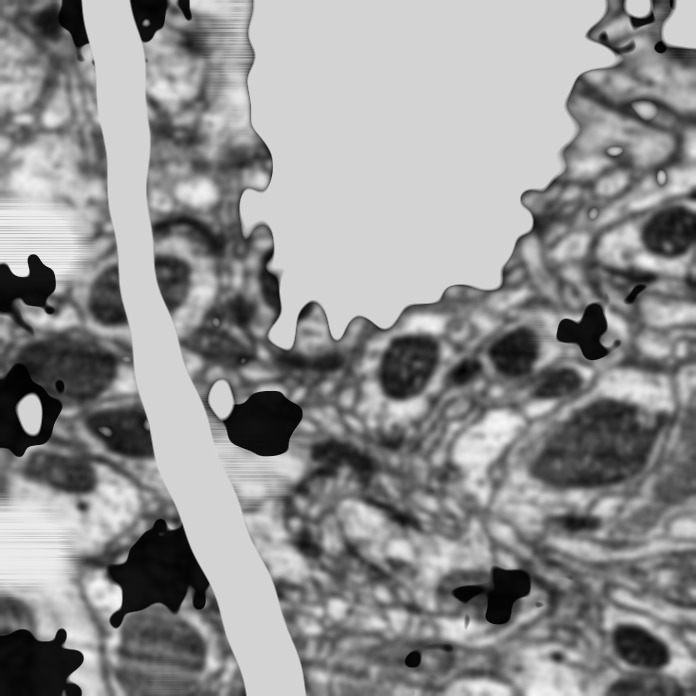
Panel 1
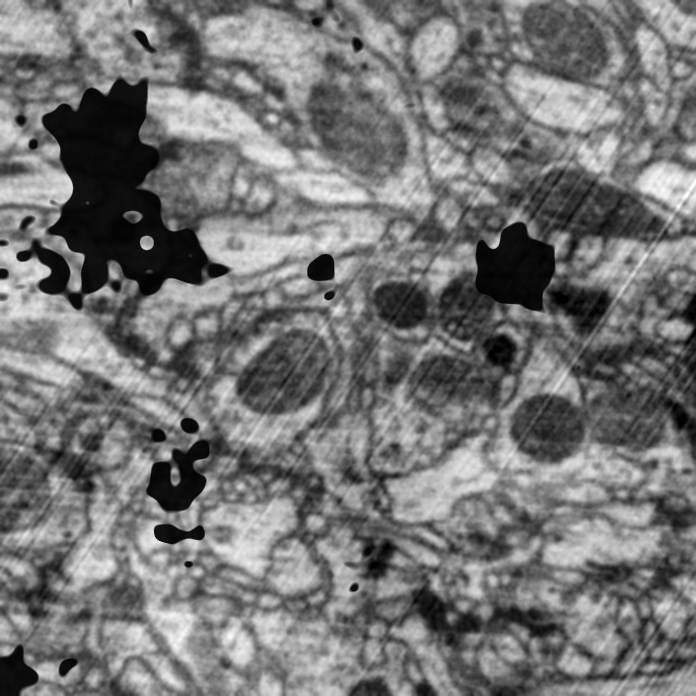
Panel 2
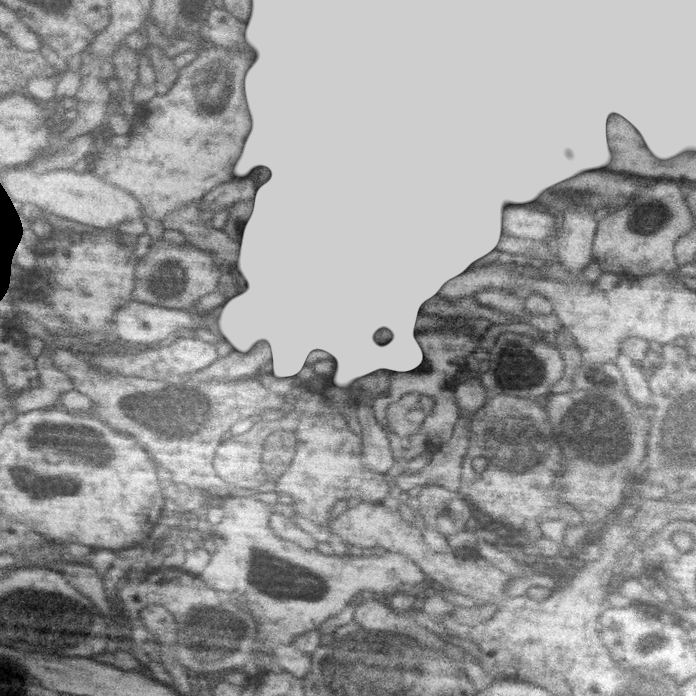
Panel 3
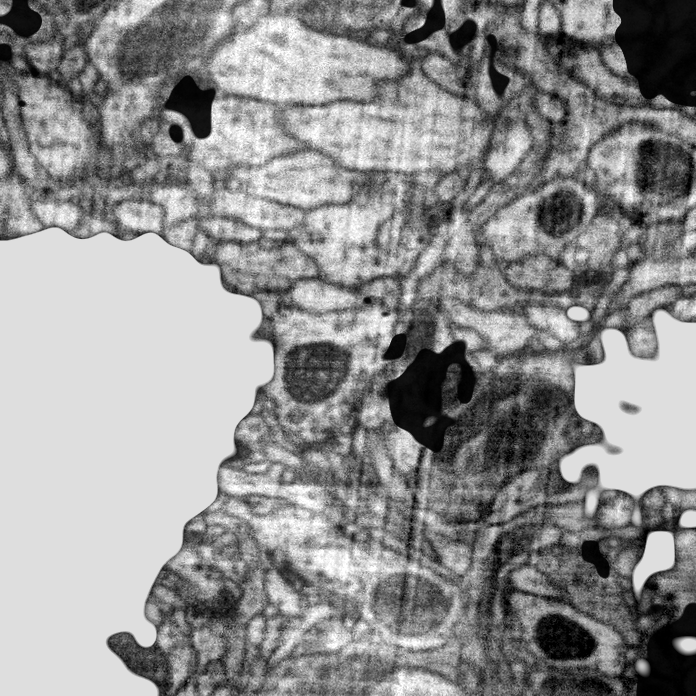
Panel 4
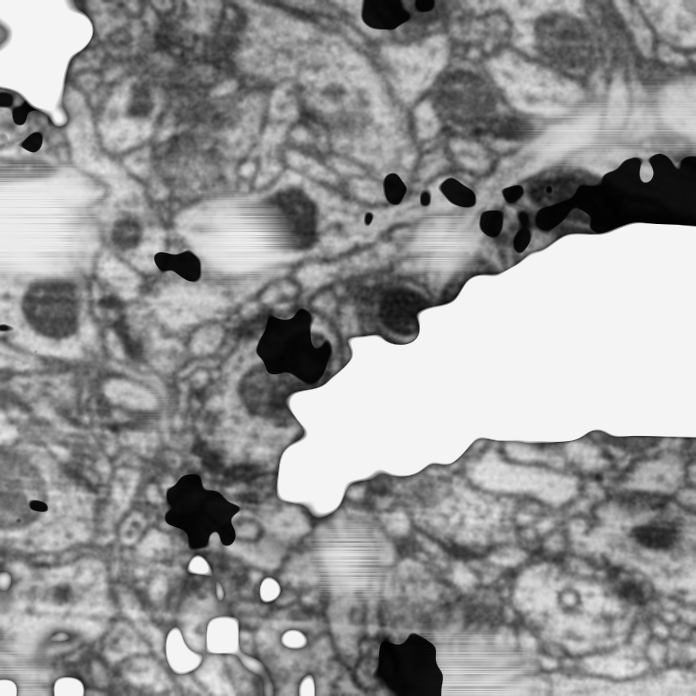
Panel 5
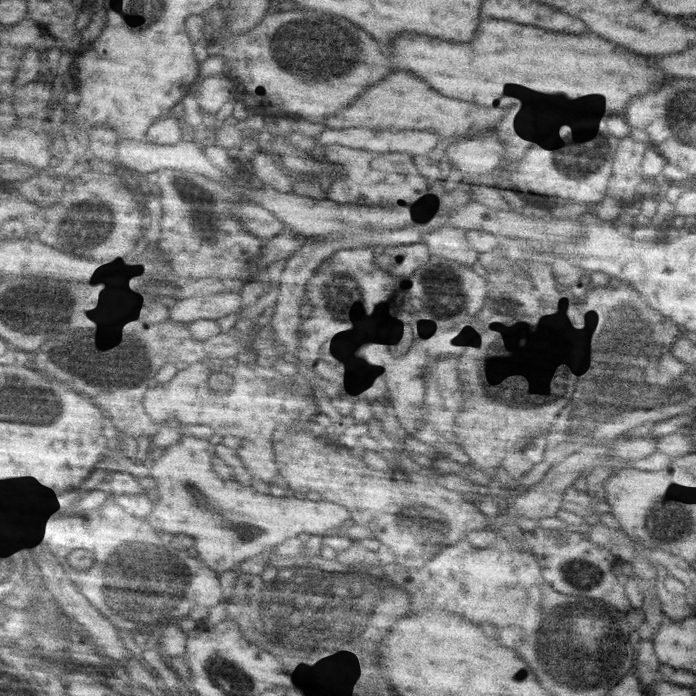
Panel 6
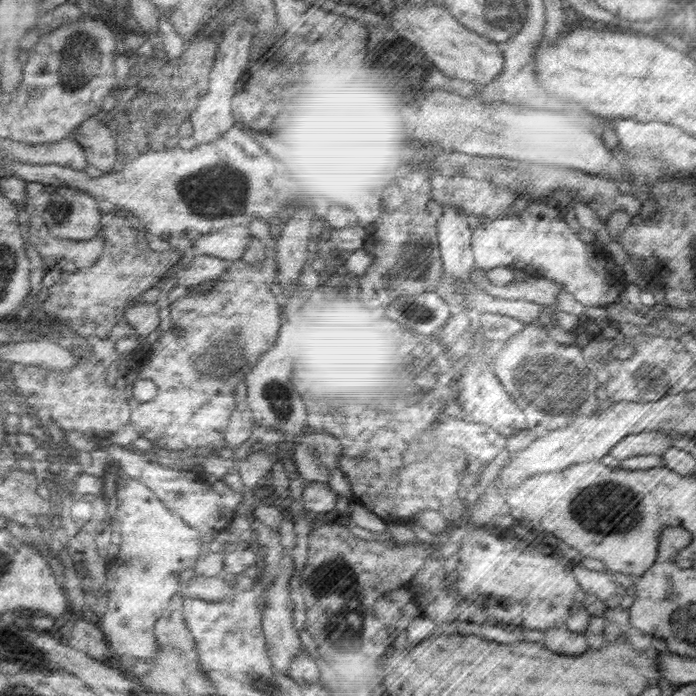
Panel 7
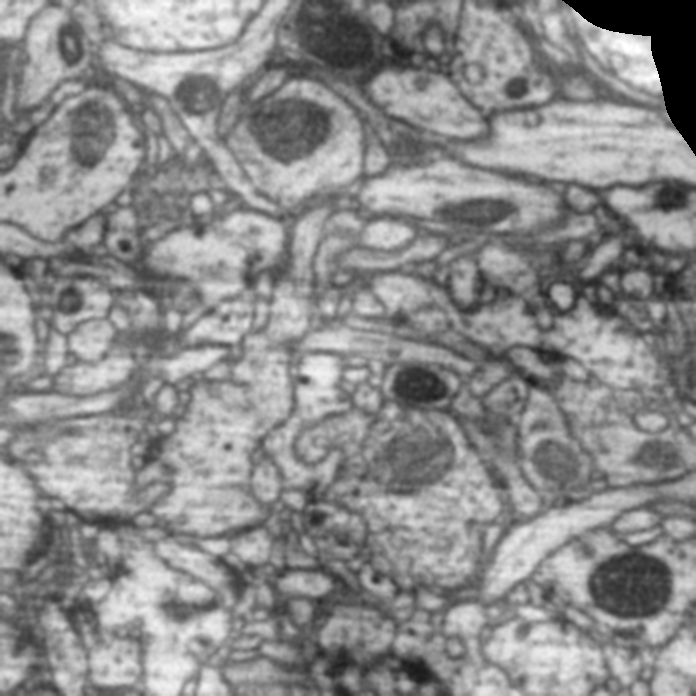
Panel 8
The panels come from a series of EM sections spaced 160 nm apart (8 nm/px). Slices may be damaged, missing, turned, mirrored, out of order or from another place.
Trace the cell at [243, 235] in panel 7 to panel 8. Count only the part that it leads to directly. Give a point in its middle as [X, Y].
[234, 319]

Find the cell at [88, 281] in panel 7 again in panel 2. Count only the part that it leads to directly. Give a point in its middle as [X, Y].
[186, 290]

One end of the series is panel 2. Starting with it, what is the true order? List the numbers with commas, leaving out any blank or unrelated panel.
2, 5, 7, 8, 3, 6, 1, 4

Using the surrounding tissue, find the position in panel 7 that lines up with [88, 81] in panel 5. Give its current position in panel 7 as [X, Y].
[22, 49]

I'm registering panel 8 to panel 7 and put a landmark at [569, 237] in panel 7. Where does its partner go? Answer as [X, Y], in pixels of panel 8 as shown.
[582, 313]

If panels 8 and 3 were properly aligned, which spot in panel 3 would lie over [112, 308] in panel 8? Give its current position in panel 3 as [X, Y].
[222, 283]

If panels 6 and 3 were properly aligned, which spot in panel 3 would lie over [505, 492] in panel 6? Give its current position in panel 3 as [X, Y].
[572, 555]

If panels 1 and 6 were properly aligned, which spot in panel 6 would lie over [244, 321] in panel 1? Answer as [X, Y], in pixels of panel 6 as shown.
[167, 261]

